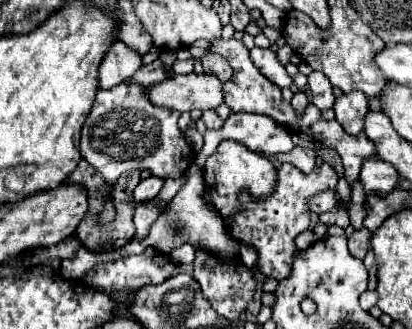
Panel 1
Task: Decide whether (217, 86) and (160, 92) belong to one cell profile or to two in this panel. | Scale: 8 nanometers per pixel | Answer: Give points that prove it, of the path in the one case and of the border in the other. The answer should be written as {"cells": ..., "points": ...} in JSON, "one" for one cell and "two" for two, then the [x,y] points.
{"cells":"one","points":[[216,85]]}

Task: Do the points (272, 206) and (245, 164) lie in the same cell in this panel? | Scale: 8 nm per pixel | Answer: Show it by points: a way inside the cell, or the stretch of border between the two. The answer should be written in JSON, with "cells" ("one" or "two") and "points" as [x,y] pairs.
{"cells":"two","points":[[228,217],[240,209],[238,194],[241,194],[243,191],[247,191],[254,200],[270,196],[274,190],[275,183],[278,181],[278,169]]}

